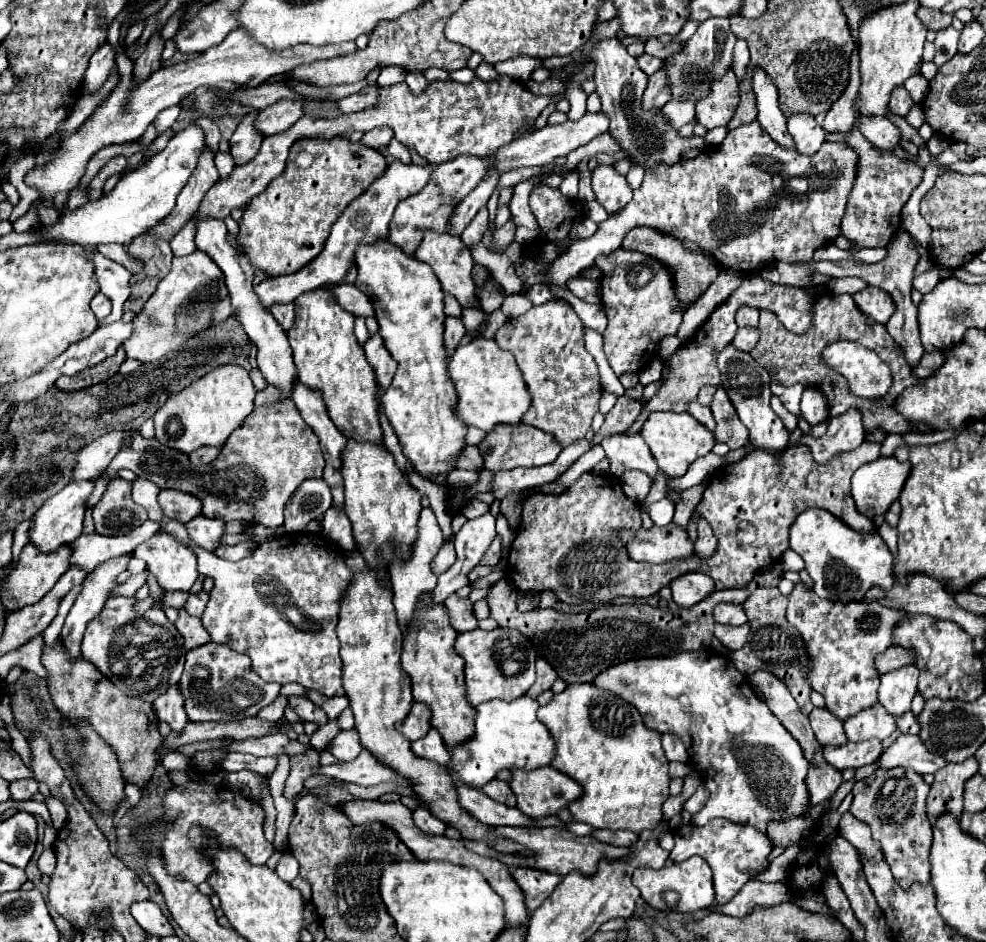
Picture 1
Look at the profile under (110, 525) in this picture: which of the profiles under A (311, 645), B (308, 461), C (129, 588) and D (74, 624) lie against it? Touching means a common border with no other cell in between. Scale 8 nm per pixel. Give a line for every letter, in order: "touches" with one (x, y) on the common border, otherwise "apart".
A: touches (137, 502)
B: touches (104, 491)
C: apart
D: apart

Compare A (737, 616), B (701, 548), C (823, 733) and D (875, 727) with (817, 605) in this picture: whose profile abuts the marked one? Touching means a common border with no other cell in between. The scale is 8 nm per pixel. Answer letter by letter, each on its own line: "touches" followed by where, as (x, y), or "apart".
A: apart
B: apart
C: touches (832, 714)
D: touches (860, 712)

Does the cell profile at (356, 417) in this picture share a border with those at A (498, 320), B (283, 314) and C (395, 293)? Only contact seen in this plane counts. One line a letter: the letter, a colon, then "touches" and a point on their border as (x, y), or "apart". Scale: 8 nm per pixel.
A: apart
B: touches (294, 317)
C: touches (378, 401)

